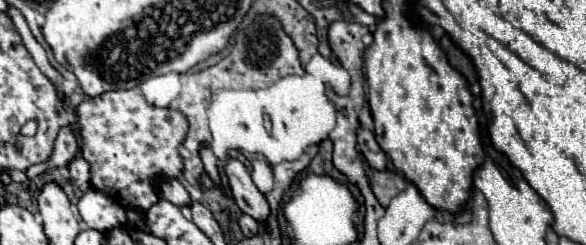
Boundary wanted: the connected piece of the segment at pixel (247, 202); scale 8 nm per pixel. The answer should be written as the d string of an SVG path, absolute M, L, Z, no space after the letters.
M228 158L226 162L226 174L230 180L230 188L232 188L232 196L236 198L238 208L256 218L262 226L266 226L266 218L270 214L270 206L264 198L264 194L256 188L256 184L252 182L248 170L244 168L242 162Z

